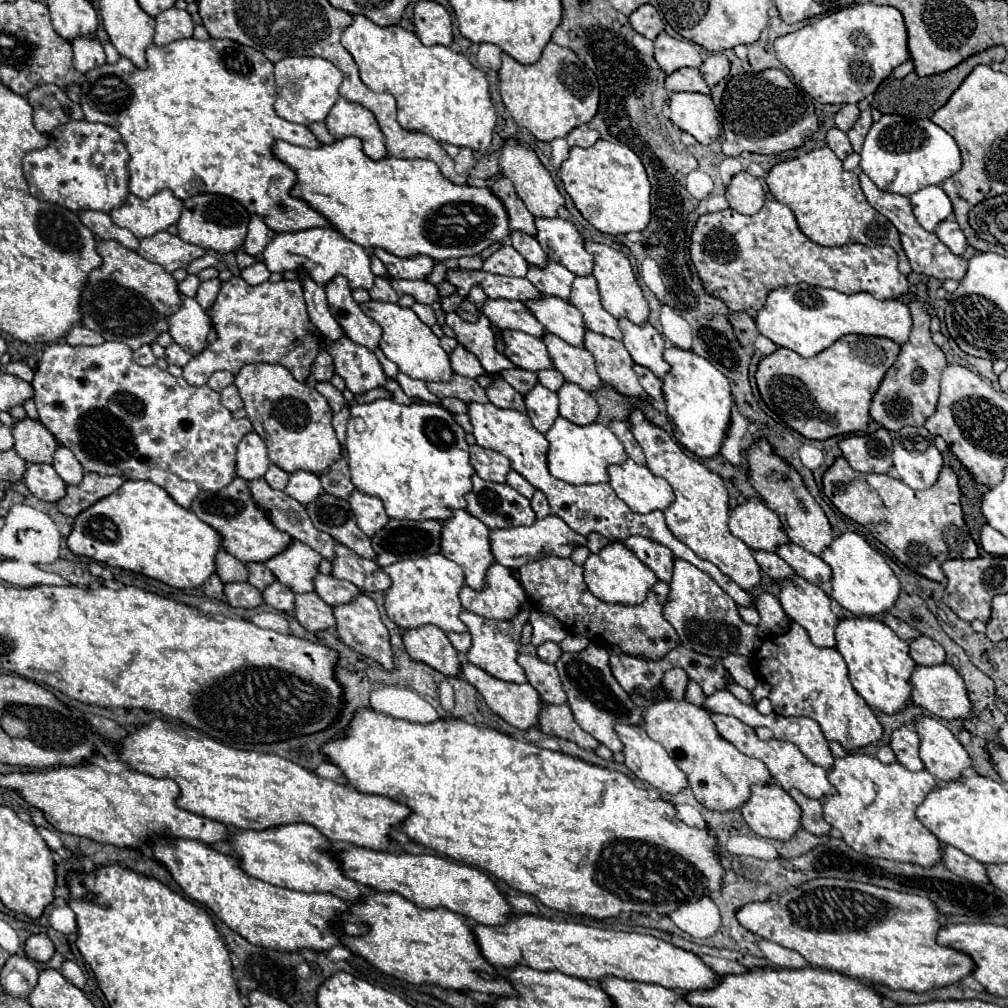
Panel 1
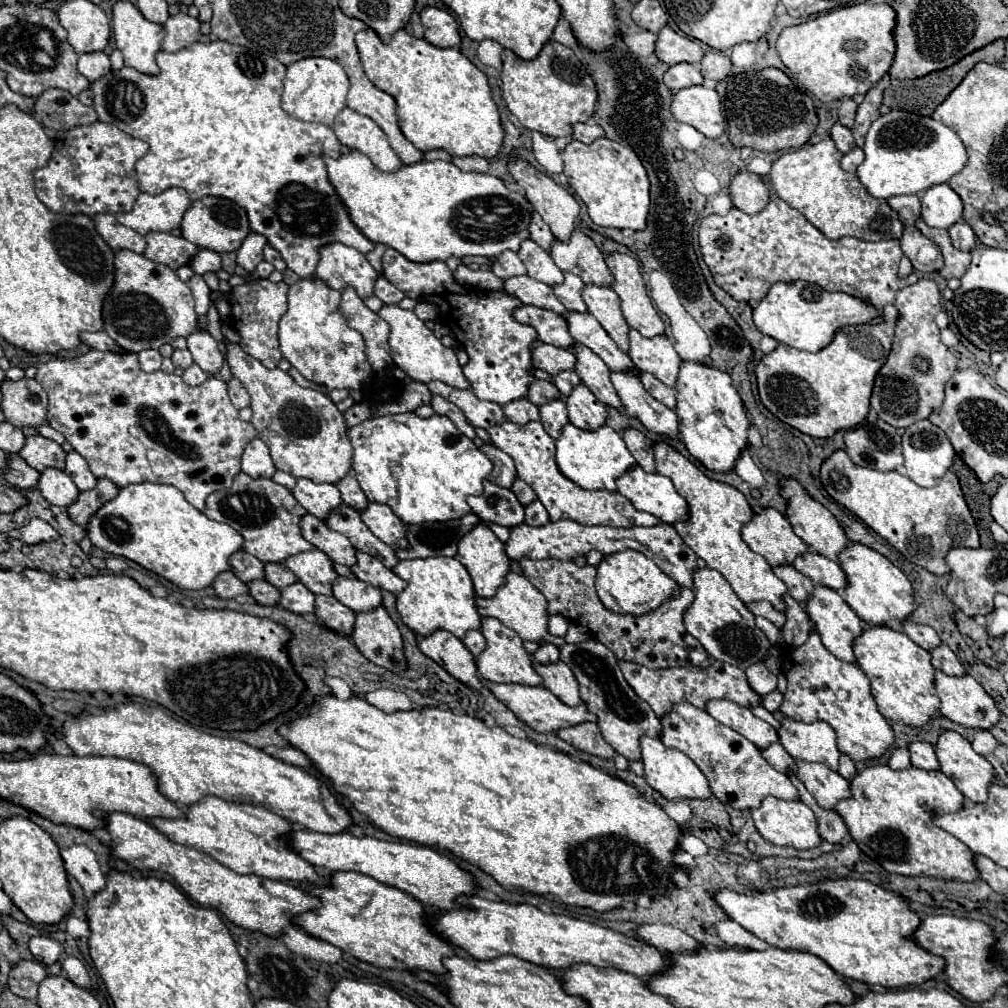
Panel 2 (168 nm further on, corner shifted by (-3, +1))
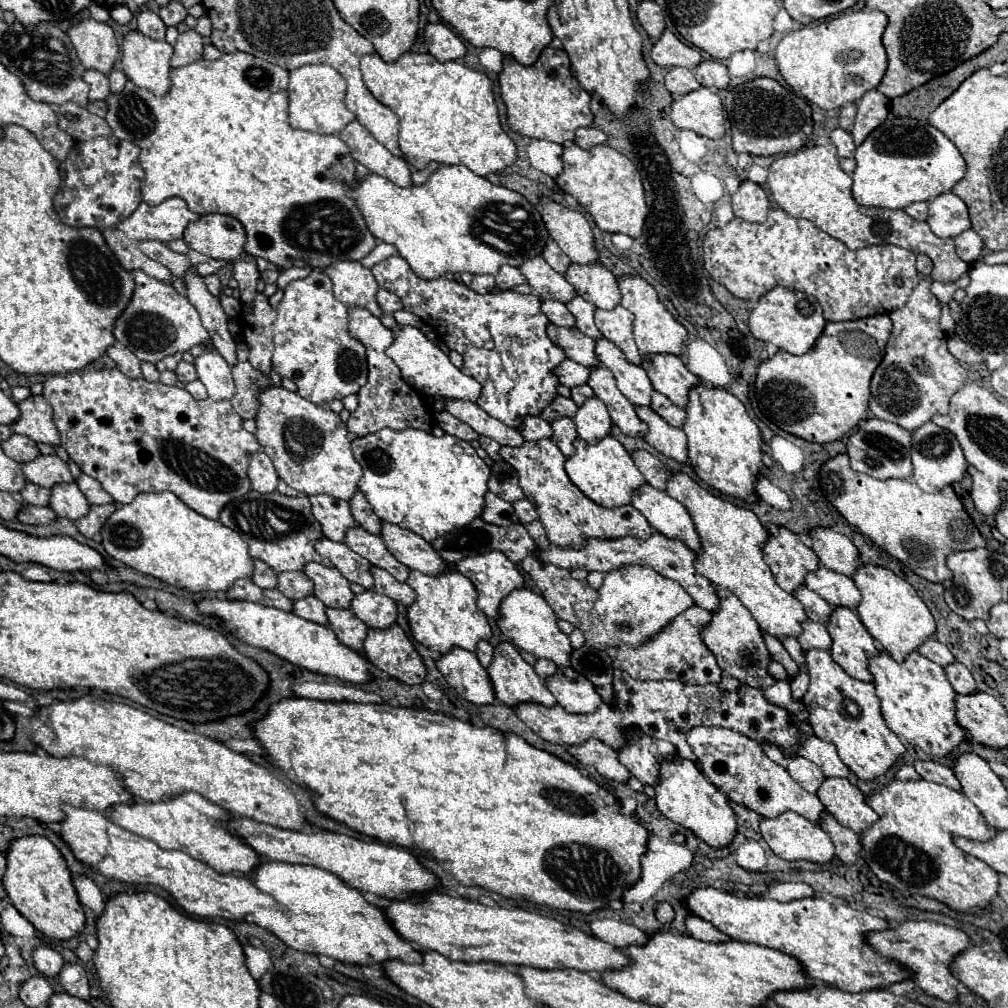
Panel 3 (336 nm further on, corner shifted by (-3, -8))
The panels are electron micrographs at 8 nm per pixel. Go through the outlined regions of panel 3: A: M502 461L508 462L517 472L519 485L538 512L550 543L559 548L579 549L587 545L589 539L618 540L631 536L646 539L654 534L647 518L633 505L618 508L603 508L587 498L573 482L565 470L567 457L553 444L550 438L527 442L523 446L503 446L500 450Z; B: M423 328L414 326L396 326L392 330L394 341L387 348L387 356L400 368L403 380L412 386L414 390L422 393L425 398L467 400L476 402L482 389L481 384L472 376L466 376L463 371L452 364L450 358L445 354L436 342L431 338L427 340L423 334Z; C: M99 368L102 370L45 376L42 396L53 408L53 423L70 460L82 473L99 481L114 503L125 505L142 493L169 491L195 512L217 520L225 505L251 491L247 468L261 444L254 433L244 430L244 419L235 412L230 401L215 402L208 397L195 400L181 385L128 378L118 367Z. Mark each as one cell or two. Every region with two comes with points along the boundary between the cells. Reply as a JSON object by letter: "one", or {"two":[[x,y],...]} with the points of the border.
{"A":"one","B":"one","C":"one"}

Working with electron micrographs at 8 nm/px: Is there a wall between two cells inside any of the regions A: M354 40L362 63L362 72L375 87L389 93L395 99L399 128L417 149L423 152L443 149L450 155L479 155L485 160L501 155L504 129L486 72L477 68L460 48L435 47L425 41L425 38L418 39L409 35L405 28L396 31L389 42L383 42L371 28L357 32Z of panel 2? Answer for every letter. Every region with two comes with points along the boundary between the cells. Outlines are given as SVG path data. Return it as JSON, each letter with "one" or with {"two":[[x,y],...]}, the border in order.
{"A":"one"}

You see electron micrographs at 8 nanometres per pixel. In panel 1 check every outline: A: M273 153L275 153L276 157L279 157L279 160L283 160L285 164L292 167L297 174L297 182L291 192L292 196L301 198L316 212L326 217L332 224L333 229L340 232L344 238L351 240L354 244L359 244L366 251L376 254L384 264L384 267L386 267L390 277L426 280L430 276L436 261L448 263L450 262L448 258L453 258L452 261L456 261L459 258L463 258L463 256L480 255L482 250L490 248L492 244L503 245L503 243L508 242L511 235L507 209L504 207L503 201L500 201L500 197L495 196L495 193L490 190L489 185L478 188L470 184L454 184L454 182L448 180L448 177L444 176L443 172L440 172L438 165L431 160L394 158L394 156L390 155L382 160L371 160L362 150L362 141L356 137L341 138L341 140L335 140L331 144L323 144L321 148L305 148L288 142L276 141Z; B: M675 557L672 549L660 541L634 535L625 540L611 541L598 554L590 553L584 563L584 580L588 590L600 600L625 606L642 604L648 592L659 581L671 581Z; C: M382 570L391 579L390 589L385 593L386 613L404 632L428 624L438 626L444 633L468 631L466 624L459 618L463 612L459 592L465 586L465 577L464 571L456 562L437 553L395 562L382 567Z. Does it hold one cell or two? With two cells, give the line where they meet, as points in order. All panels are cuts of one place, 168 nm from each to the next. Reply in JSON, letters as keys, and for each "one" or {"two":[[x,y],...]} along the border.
{"A":{"two":[[372,252],[375,248],[381,247],[400,257],[424,254],[435,261]]},"B":{"two":[[621,540],[625,547],[653,571],[658,581]]},"C":"one"}

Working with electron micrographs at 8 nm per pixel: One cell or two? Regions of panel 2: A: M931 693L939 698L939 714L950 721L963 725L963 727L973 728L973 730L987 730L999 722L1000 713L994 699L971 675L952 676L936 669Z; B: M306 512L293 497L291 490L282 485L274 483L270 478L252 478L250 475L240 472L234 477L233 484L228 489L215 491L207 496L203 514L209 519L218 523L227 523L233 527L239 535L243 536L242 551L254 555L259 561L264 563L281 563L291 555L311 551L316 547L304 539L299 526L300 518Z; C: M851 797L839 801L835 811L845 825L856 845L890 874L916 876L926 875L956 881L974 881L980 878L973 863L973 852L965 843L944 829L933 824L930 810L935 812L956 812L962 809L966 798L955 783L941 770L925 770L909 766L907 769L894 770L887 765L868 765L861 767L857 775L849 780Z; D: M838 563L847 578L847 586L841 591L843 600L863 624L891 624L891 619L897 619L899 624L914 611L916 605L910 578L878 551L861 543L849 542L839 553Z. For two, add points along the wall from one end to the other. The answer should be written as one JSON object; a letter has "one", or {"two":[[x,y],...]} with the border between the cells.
{"A":"one","B":"one","C":"one","D":"one"}

